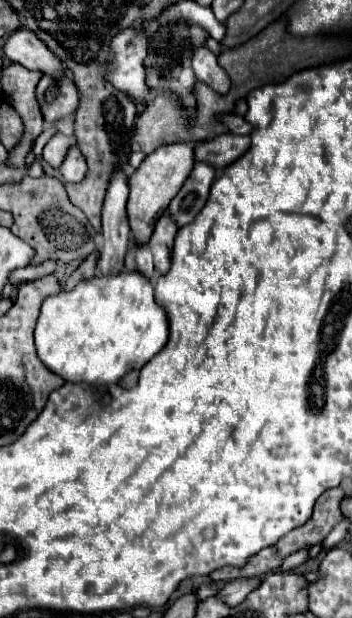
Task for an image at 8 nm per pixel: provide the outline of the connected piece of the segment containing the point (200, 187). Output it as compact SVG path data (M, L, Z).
M195 164L183 188L167 208L169 216L177 222L179 228L189 224L197 216L197 212L205 206L213 180L215 180L215 170L211 166Z

